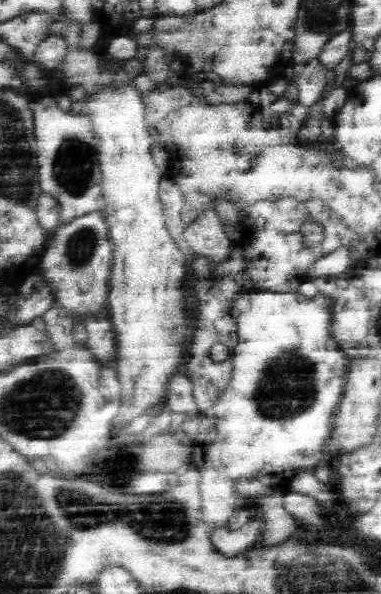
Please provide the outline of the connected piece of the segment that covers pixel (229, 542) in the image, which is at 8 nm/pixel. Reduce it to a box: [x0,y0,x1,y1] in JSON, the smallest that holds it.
[209,516,264,555]

